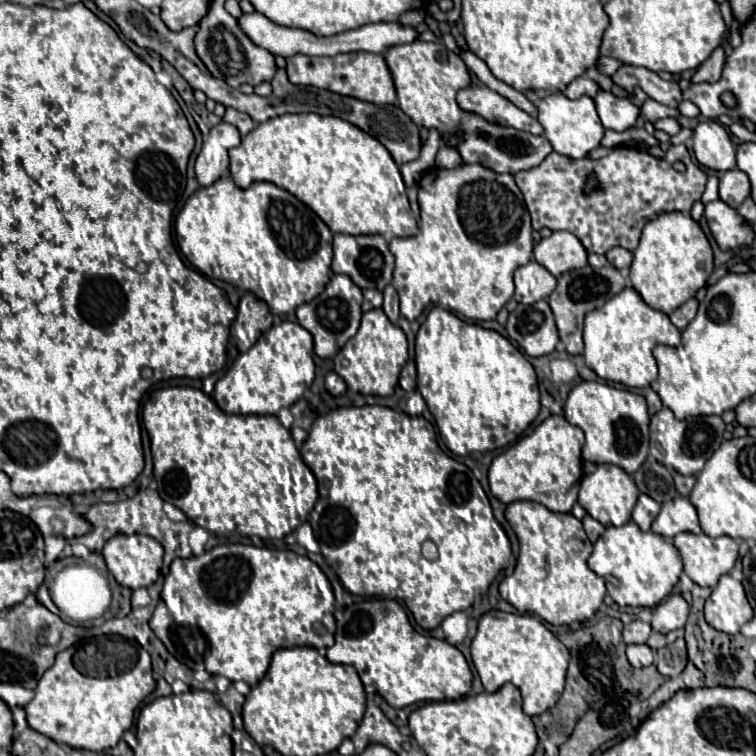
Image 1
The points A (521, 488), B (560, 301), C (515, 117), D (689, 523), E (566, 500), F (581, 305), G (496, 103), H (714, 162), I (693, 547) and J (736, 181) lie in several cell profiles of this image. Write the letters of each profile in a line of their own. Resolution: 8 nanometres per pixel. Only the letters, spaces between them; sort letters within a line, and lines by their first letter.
A E
B F
C G
D
H
I
J

